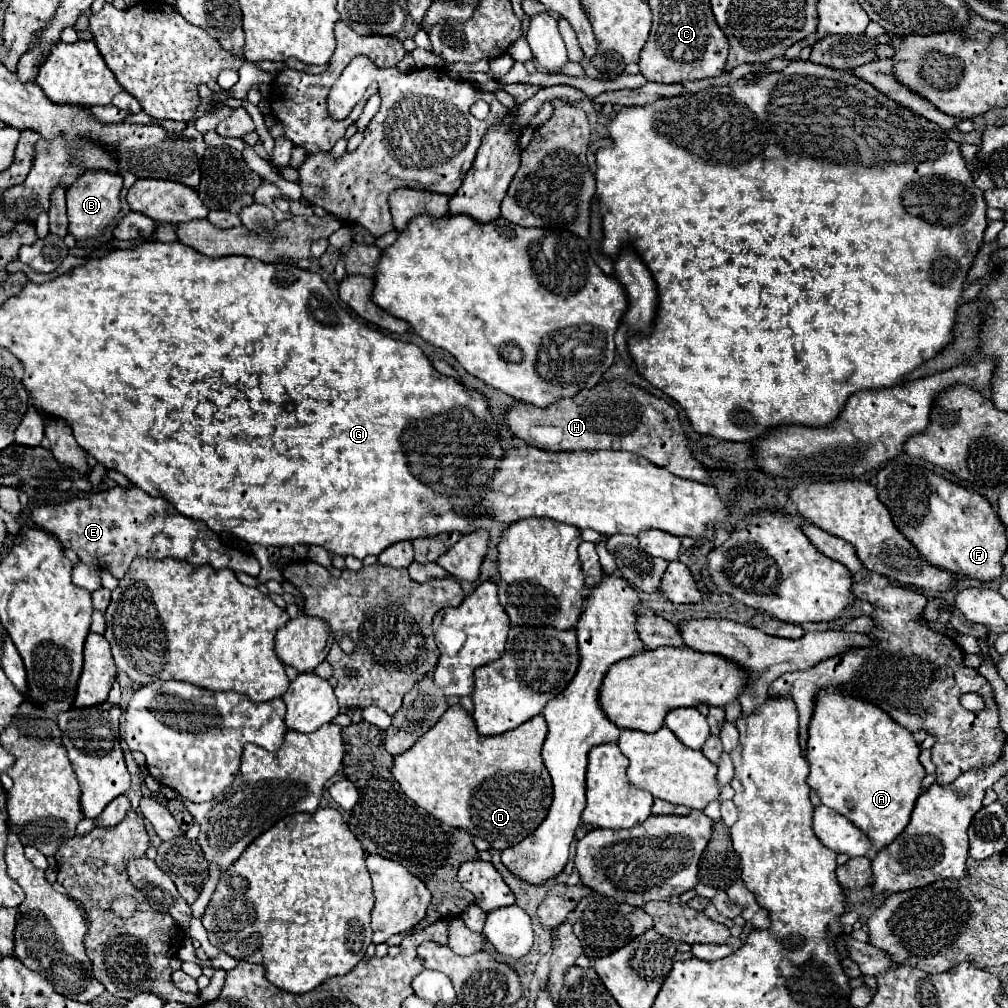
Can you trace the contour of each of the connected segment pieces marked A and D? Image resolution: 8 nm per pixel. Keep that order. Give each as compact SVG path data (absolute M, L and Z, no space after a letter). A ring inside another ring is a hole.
M820 691L812 723L808 727L806 759L810 763L808 785L820 795L822 803L852 821L872 843L874 851L888 847L908 825L910 813L918 795L922 793L922 779L926 775L918 761L920 747L910 731L892 721L882 709L872 703L842 695L838 691Z
M454 705L408 751L394 757L392 775L400 783L402 791L418 807L426 809L430 815L450 827L464 829L476 837L486 839L494 849L502 851L522 841L526 835L532 835L548 815L552 803L552 781L540 755L546 731L548 725L544 723L544 717L538 715L536 719L506 731L504 735L488 739L478 735L472 715L466 713L460 705Z

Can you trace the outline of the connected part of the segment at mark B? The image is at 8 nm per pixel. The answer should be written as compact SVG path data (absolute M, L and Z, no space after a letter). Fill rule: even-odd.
M88 171L84 173L68 191L68 233L74 235L78 241L100 237L120 213L120 191L122 191L122 177L112 175L106 171Z

